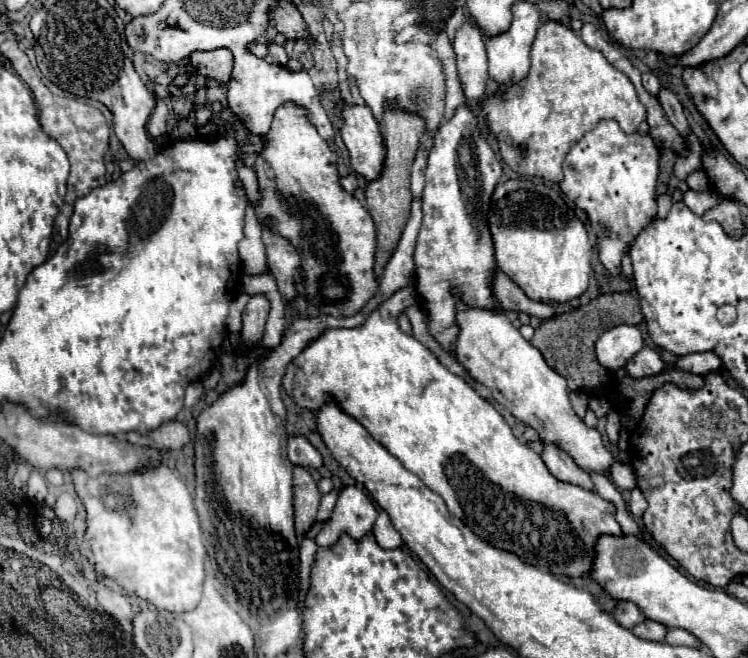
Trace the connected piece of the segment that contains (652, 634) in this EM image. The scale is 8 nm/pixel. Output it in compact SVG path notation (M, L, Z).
M645 620L643 624L637 624L633 628L635 636L639 636L641 640L657 640L657 642L663 642L665 634L667 634L667 628L655 620Z

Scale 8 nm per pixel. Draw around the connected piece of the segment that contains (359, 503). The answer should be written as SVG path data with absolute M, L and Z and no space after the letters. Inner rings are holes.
M347 486L341 490L335 510L321 528L321 532L317 534L315 542L317 546L331 546L343 532L359 540L367 532L371 532L375 518L377 518L377 508L369 500L369 496L357 486Z

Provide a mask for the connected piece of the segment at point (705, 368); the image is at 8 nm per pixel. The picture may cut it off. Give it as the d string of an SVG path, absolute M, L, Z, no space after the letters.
M699 352L699 354L691 354L691 356L681 356L675 366L703 376L703 374L709 374L713 370L719 370L721 358L715 352Z

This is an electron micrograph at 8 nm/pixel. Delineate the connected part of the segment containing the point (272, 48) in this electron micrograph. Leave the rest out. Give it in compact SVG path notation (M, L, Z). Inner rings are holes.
M269 44L269 54L265 56L267 62L273 62L273 64L279 64L279 66L285 66L287 64L287 54L283 50L283 46L279 44Z

